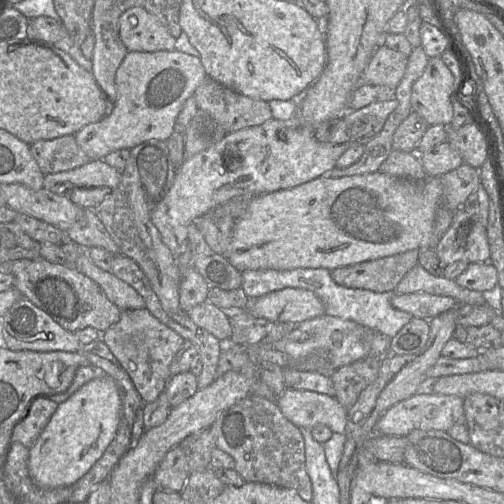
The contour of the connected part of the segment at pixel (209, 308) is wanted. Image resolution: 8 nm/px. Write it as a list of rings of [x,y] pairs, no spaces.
[[[209,301],[195,306],[189,313],[189,317],[198,326],[205,329],[224,344],[230,344],[229,339],[232,328],[229,320],[229,312],[211,304]]]

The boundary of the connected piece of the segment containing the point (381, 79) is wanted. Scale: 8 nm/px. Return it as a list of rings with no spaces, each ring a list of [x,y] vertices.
[[[384,44],[375,50],[362,74],[362,83],[396,88],[402,80],[408,57]]]

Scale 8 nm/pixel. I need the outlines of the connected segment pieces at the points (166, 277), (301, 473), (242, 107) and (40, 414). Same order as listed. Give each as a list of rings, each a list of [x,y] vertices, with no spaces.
[[[149,140],[130,149],[130,157],[117,188],[93,211],[103,223],[120,254],[133,259],[149,279],[162,305],[169,311],[179,313],[180,283],[183,275],[175,256],[162,241],[161,235],[151,221],[151,212],[167,195],[173,185],[176,167],[170,157],[166,141]]]
[[[248,395],[223,411],[210,426],[215,447],[234,459],[234,470],[245,482],[294,489],[306,502],[312,500],[312,484],[306,472],[305,446],[298,427],[287,420],[275,401]]]
[[[208,76],[194,96],[198,109],[209,113],[226,133],[261,125],[272,118],[269,102],[244,96]]]
[[[37,398],[26,418],[12,430],[12,441],[31,448],[55,413],[58,403],[49,398]]]

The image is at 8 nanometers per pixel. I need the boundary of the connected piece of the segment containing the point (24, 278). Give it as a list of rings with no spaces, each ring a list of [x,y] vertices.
[[[39,257],[15,260],[2,268],[13,275],[14,288],[20,292],[22,297],[45,311],[67,331],[75,333],[78,330],[92,327],[99,332],[104,332],[120,320],[122,310],[107,298],[96,282],[76,267],[51,263]]]

